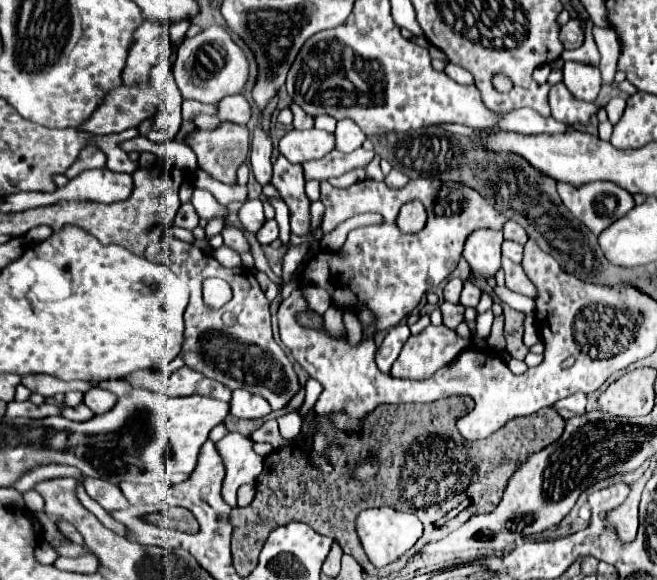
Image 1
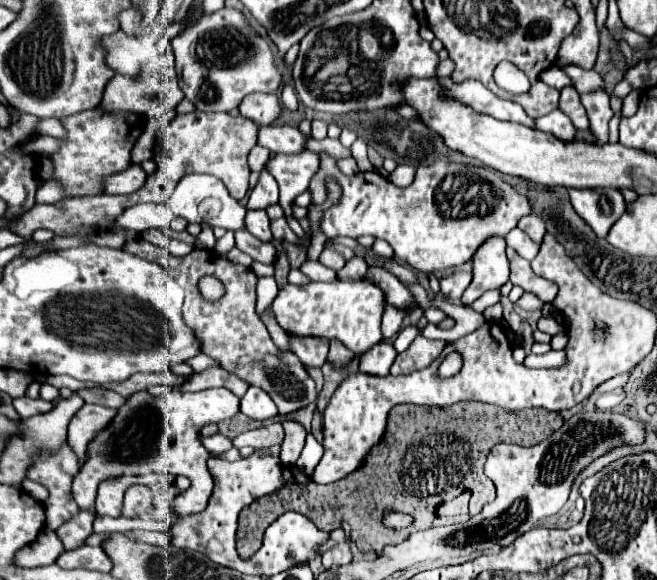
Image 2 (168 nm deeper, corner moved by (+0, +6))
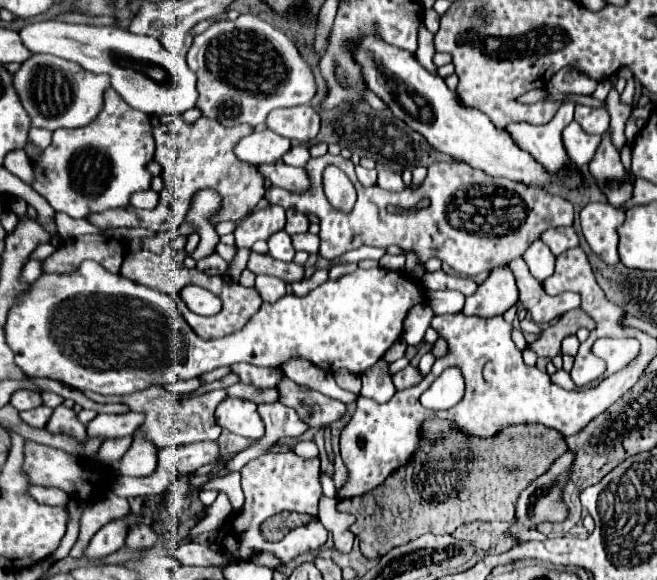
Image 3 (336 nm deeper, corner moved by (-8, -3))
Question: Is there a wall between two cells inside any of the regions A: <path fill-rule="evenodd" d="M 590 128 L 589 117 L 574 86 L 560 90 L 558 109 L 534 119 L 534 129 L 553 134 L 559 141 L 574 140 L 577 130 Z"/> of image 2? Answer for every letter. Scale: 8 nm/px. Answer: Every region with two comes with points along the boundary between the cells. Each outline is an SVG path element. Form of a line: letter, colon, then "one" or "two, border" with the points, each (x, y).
A: two, border (558, 109), (566, 115), (576, 130)

